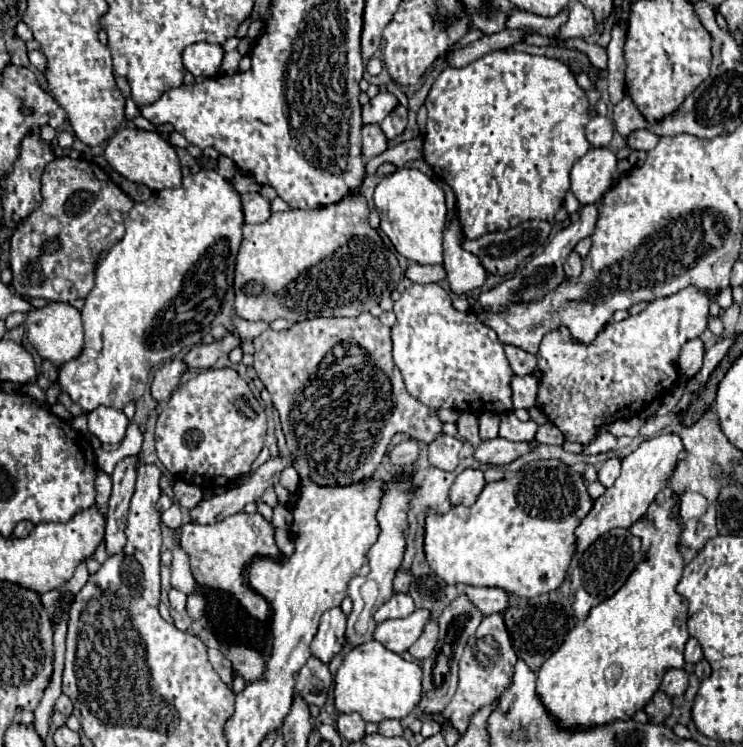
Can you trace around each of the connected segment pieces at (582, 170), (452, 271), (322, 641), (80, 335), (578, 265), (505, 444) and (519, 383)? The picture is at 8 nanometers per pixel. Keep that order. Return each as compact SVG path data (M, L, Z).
M592 147L584 157L580 157L572 171L572 193L580 205L596 203L612 185L618 183L620 173L616 169L616 153L608 147Z
M452 213L448 227L444 231L444 269L448 273L448 283L454 293L468 293L480 289L488 277L480 259L462 249L462 229L458 215Z
M340 607L326 611L320 619L318 633L310 643L310 651L322 663L330 663L334 655L340 653L344 647L344 631L346 631L346 615Z
M50 301L48 305L44 305L40 309L28 311L24 327L26 327L28 341L32 343L32 347L40 353L40 357L52 361L56 367L78 357L84 349L84 331L82 331L80 311L76 307L72 307L70 303Z
M572 251L564 263L564 271L566 271L566 277L578 277L582 273L582 259L576 251Z
M494 437L494 439L486 439L482 441L478 447L474 447L474 459L484 463L484 465L492 465L492 467L500 467L500 465L508 465L514 459L526 455L528 443L514 443L502 437Z
M512 375L512 403L514 409L530 409L536 405L538 381L532 375Z

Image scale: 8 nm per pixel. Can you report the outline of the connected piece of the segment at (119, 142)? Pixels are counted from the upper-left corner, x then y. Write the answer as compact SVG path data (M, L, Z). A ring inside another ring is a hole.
M124 127L116 131L116 135L108 141L108 147L104 151L104 157L112 165L114 171L118 171L122 177L134 183L142 183L150 187L152 191L160 189L176 189L182 183L182 173L180 173L180 161L170 143L162 139L160 133L156 131L144 131L144 129L132 129Z

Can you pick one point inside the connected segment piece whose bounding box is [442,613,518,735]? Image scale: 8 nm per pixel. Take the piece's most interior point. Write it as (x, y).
(486, 668)

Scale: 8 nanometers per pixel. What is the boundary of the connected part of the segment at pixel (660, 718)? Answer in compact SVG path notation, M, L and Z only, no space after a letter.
M656 691L654 697L648 701L648 705L644 707L644 711L652 723L664 723L664 719L672 711L672 701L664 691Z

